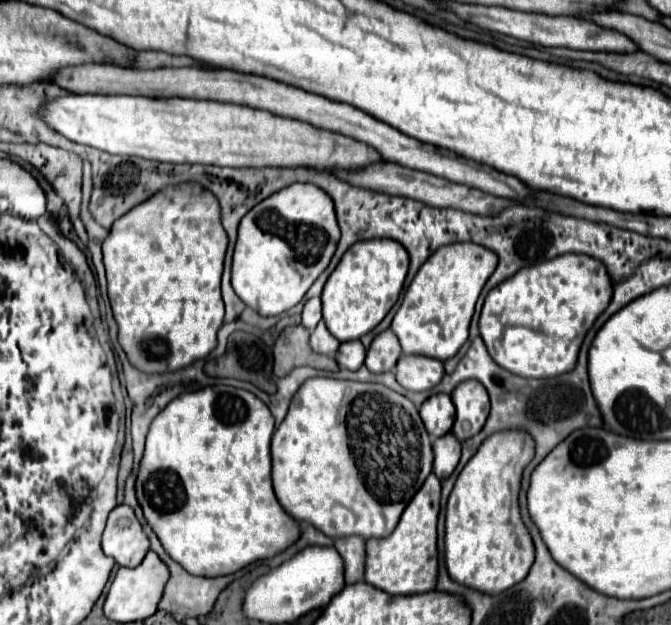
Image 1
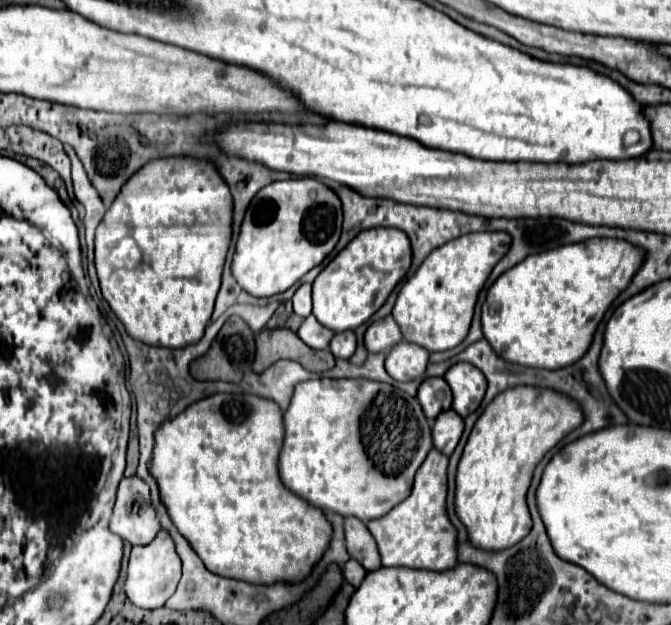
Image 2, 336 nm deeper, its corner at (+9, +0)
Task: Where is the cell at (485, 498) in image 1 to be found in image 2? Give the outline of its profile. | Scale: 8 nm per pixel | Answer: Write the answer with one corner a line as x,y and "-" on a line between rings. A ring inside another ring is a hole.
517,386
501,392
475,422
455,478
455,514
463,522
473,548
499,552
529,534
527,490
535,466
563,436
583,422
579,406
549,388

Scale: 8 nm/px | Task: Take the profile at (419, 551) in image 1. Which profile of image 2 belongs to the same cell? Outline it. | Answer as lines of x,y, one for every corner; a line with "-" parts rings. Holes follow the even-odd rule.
431,450
421,468
415,474
415,486
411,496
397,504
389,514
367,522
367,530
373,534
381,564
385,568
405,566
413,570
443,572
457,564
457,530
447,518
447,464
449,458
437,450

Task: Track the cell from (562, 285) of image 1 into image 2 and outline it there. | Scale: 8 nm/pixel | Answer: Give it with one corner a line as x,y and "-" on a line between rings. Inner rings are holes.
609,238
565,244
543,254
527,256
521,264
503,272
487,290
487,300
481,308
483,336
493,346
497,356
513,364
545,370
565,368
577,362
587,352
597,324
601,322
603,314
617,298
617,294
627,288
629,280
641,266
641,260
643,260
641,248
633,248
633,244
625,240

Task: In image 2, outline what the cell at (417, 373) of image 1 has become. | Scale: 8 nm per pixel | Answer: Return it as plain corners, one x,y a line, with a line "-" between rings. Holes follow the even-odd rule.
399,342
391,348
385,370
397,382
411,382
415,378
423,378
425,368
429,364
429,352
411,342

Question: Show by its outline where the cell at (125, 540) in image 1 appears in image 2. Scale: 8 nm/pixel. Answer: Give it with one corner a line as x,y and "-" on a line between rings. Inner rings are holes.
141,478
121,480
109,528
131,546
145,546
157,536
159,522
151,506
149,486

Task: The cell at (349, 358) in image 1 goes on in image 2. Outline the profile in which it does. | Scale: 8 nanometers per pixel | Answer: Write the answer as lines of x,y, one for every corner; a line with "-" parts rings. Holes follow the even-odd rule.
351,330
335,334
331,344
329,344
329,350
333,352
335,358
349,360
353,356
353,352
355,352
355,334

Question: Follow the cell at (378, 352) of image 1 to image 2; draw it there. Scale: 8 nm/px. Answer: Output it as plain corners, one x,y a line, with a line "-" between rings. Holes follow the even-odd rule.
387,316
383,320
373,322
367,332
365,332
365,348
371,354
377,352
389,352
395,344
399,344
403,340
397,322
393,320
393,316

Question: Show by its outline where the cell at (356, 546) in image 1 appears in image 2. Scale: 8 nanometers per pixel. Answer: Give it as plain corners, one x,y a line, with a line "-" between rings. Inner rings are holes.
345,518
345,546
351,558
355,558
367,572
381,568
377,544
365,522
357,518

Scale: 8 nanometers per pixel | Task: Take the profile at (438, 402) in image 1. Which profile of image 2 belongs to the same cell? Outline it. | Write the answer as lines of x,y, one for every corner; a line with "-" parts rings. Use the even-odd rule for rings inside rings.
425,378
419,386
417,400
429,422
433,422
441,412
451,408
451,388
443,378

